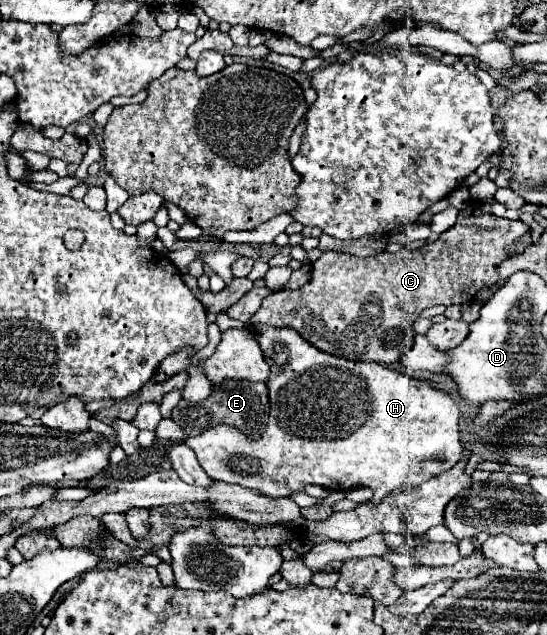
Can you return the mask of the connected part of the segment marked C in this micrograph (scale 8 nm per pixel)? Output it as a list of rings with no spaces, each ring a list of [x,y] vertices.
[[[477,201],[473,203],[467,203],[465,209],[459,211],[459,217],[457,217],[457,223],[455,227],[451,227],[449,231],[441,233],[439,239],[433,243],[433,245],[425,245],[417,251],[409,251],[409,249],[403,249],[399,253],[387,253],[387,251],[381,251],[373,257],[355,257],[355,255],[347,255],[347,253],[337,253],[337,251],[327,251],[323,253],[315,263],[313,263],[313,279],[295,289],[295,291],[277,291],[269,297],[263,299],[259,311],[251,317],[251,323],[265,323],[265,325],[271,325],[271,327],[293,327],[297,331],[301,331],[301,337],[305,341],[309,341],[311,345],[315,345],[317,349],[325,351],[325,353],[333,353],[337,357],[343,357],[343,359],[351,359],[351,361],[377,361],[377,363],[395,363],[413,343],[413,323],[415,319],[421,315],[423,309],[427,307],[433,307],[433,305],[463,305],[463,303],[469,303],[473,301],[473,297],[477,295],[477,291],[485,289],[485,287],[495,287],[499,283],[499,275],[497,275],[497,265],[501,261],[507,259],[505,255],[505,247],[515,243],[519,237],[523,237],[525,233],[529,231],[529,227],[523,223],[523,221],[511,221],[511,219],[501,219],[501,217],[495,217],[495,215],[489,215],[489,213],[483,213],[481,211],[481,205]]]

